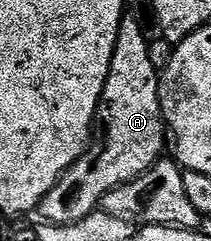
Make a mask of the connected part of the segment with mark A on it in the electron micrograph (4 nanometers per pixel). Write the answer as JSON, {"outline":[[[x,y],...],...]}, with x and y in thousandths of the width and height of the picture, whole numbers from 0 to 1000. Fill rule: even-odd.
{"outline":[[[592,66],[555,133],[555,199],[536,199],[536,266],[498,332],[498,382],[469,419],[460,477],[464,573],[280,739],[280,755],[194,830],[185,867],[223,913],[365,929],[445,871],[474,867],[498,797],[668,739],[777,651],[773,602],[796,602],[801,544],[773,498],[754,411],[754,311],[706,249],[711,170],[682,95]]]}

